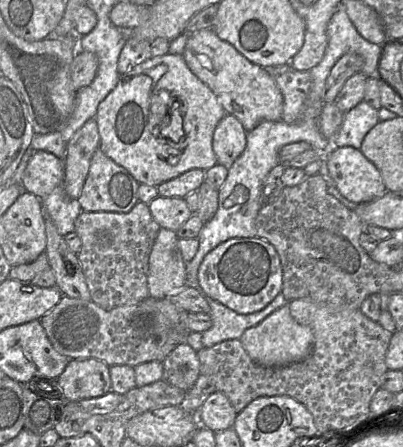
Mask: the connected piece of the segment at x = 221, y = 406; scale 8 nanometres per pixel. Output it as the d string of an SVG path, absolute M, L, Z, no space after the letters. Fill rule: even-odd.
M220 391L212 393L197 412L198 424L212 431L233 428L236 416L231 402Z

